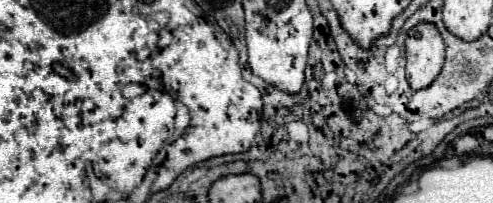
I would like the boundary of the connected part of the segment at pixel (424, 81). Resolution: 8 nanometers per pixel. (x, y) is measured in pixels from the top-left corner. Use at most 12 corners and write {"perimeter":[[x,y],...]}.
{"perimeter":[[433,23],[415,25],[405,39],[407,81],[423,89],[445,61]]}

